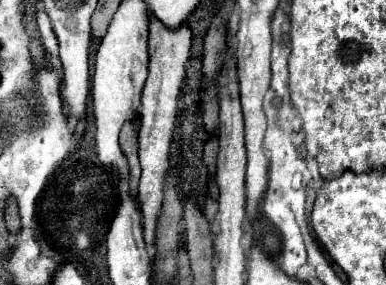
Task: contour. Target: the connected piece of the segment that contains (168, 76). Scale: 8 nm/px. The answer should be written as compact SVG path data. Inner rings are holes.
M152 17L150 21L150 39L148 39L148 53L150 53L150 73L142 91L142 107L140 107L140 131L138 131L138 159L142 167L142 175L138 181L138 199L142 211L142 227L144 227L144 241L146 245L156 243L156 223L162 213L164 201L164 183L170 173L170 143L172 131L178 117L178 99L186 75L186 63L190 57L192 33L188 25L180 31L168 31L158 19Z

